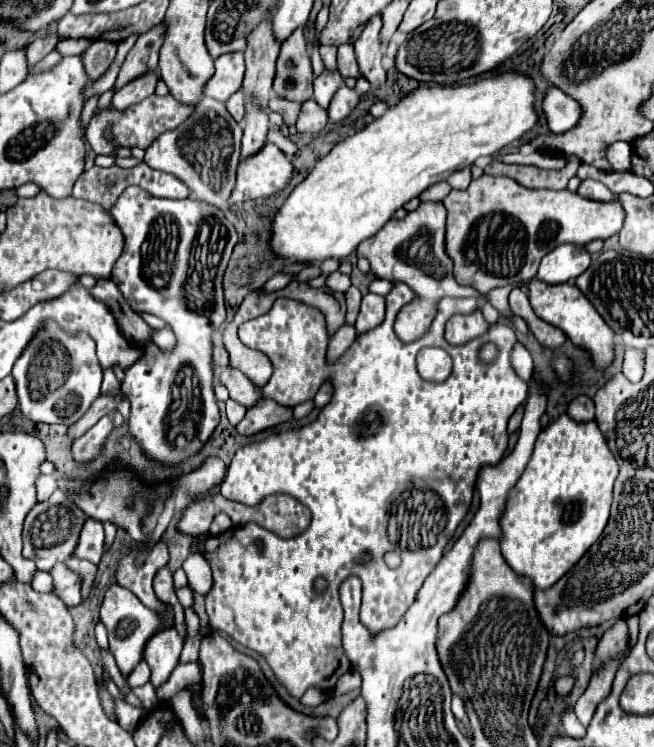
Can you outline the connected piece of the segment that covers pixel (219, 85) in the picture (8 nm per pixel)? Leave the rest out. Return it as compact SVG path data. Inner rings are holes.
M228 53L214 59L216 73L204 87L204 95L226 103L240 87L244 79L244 55Z

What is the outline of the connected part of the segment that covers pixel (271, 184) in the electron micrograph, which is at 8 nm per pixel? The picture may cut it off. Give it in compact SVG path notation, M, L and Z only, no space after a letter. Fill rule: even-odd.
M266 143L258 153L240 159L236 171L236 185L230 195L230 205L246 199L270 197L284 189L292 177L290 159L274 145Z

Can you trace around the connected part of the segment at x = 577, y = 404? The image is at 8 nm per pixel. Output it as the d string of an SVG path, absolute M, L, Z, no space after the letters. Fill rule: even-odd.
M586 395L576 397L568 407L568 417L578 423L588 423L594 419L594 401Z

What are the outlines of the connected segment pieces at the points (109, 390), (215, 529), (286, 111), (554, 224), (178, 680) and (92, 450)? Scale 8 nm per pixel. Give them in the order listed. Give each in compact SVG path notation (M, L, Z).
M106 368L103 370L103 382L101 386L101 393L105 395L114 395L121 390L121 383L118 381L113 369Z
M218 513L218 515L214 517L214 521L212 521L209 531L212 535L219 535L231 529L232 526L232 521L226 514Z
M272 95L272 97L270 97L268 107L270 107L272 111L282 113L286 125L294 125L294 123L296 123L296 117L298 117L298 113L300 113L300 103L298 103L298 101L290 101L290 99L278 97L278 95Z
M482 175L468 189L452 189L444 197L448 209L446 253L454 261L454 277L460 285L486 293L516 279L536 277L540 259L562 243L586 245L594 239L616 235L624 223L618 199L608 205L588 201L570 191L534 191L514 179Z
M186 663L178 665L166 683L156 687L156 695L160 701L168 701L174 697L180 689L184 689L190 683L200 683L200 663Z
M102 417L90 431L86 431L82 437L78 437L78 439L74 441L74 447L72 447L74 459L76 459L78 463L88 463L88 461L92 461L92 459L100 453L100 449L104 447L106 437L108 437L110 431L112 431L112 421L110 421L110 417Z

